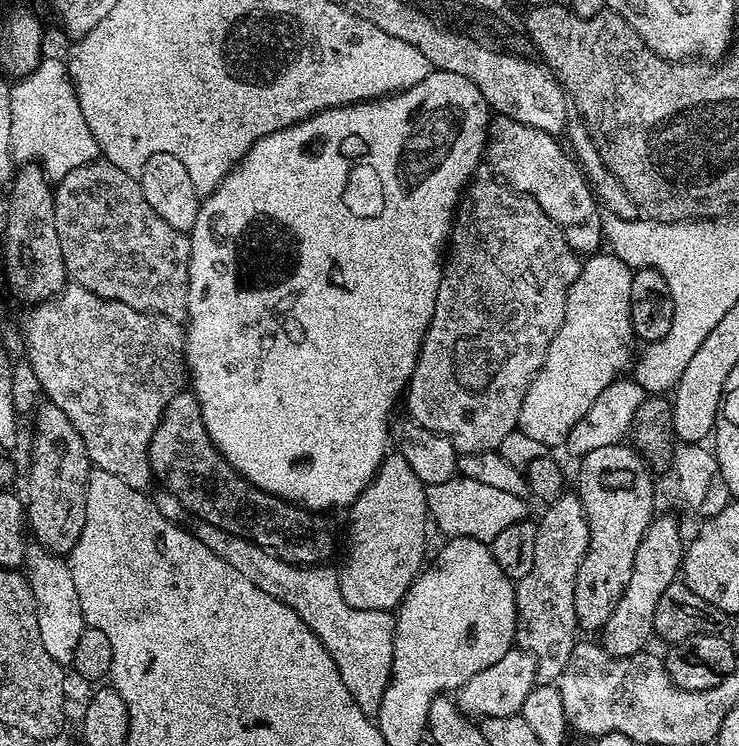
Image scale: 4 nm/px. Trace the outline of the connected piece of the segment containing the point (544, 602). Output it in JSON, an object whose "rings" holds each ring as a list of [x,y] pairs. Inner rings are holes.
{"rings":[[[565,494],[551,501],[538,516],[538,539],[534,546],[534,566],[526,578],[515,581],[516,644],[524,648],[536,663],[539,683],[559,681],[570,654],[578,642],[574,586],[579,564],[588,552],[587,514],[579,495]]]}

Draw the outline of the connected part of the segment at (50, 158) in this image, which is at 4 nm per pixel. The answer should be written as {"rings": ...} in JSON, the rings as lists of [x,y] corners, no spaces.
{"rings":[[[48,58],[41,59],[40,65],[29,72],[27,76],[17,79],[12,84],[10,90],[10,102],[12,103],[12,121],[10,122],[10,142],[12,145],[12,157],[18,162],[35,162],[41,165],[44,172],[48,176],[49,181],[59,182],[62,178],[66,178],[66,174],[70,174],[70,170],[78,170],[78,166],[86,166],[90,161],[97,159],[101,155],[100,144],[94,138],[94,134],[90,134],[90,126],[86,126],[86,118],[82,114],[82,106],[78,106],[78,98],[76,97],[76,91],[72,85],[71,80],[68,79],[68,65],[67,63],[60,62],[60,64],[54,64]]]}

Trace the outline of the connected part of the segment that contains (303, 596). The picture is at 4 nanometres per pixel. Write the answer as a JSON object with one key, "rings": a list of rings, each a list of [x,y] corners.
{"rings":[[[203,522],[197,523],[194,531],[222,562],[230,562],[234,570],[238,570],[246,578],[250,578],[256,583],[256,588],[274,598],[278,598],[286,606],[290,606],[306,622],[306,626],[314,635],[320,639],[322,646],[326,646],[328,653],[334,658],[338,666],[338,674],[350,690],[350,694],[358,702],[358,706],[364,712],[375,714],[382,706],[382,694],[386,694],[388,680],[392,676],[392,655],[394,654],[394,634],[396,633],[396,617],[392,612],[383,612],[382,610],[358,610],[342,598],[340,589],[340,573],[335,567],[329,566],[301,566],[298,564],[288,564],[285,560],[279,560],[270,552],[265,552],[257,544],[251,544],[249,540],[244,540],[240,536],[230,534],[218,526],[210,526]]]}

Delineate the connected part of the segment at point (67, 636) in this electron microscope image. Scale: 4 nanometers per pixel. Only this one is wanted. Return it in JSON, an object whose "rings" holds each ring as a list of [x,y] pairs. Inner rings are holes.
{"rings":[[[36,542],[29,543],[28,553],[24,559],[26,575],[34,590],[34,602],[38,614],[38,634],[42,634],[42,646],[54,662],[68,666],[74,658],[74,646],[82,638],[86,627],[82,606],[78,602],[78,589],[74,586],[72,571],[63,555],[49,552]]]}

